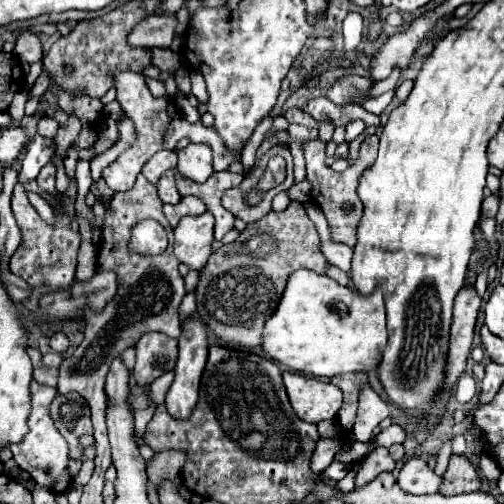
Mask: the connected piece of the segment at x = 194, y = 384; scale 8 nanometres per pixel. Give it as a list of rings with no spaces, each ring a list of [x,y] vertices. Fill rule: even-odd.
[[[188,316],[182,320],[182,334],[178,336],[178,348],[180,348],[180,356],[178,356],[178,364],[176,364],[176,372],[174,372],[174,382],[168,388],[166,394],[166,408],[174,418],[188,418],[198,402],[198,386],[200,386],[200,376],[202,370],[206,366],[206,358],[208,358],[208,328],[206,324],[202,324],[200,320]]]

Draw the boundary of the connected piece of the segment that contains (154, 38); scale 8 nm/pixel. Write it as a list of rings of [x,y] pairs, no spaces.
[[[156,14],[146,16],[144,20],[140,20],[128,34],[128,44],[130,46],[138,46],[138,48],[170,48],[172,38],[174,38],[174,28],[176,28],[176,16],[162,16],[158,18]]]

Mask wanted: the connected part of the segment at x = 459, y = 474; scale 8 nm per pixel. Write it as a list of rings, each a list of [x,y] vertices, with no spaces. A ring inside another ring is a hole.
[[[452,454],[439,490],[444,496],[456,496],[456,494],[478,491],[480,484],[482,480],[478,478],[478,470],[472,466],[472,462],[464,456]]]

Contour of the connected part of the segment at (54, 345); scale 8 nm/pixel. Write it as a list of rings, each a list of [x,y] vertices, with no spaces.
[[[54,332],[54,334],[50,336],[50,348],[52,348],[54,352],[64,352],[68,346],[70,346],[70,342],[68,342],[68,338],[66,338],[62,332]]]

